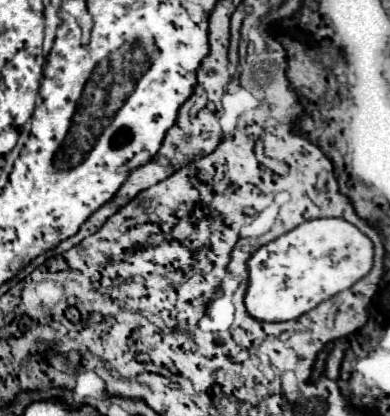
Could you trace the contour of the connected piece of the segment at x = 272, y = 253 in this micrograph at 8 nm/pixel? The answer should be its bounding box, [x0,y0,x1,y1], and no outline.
[246,218,374,322]

